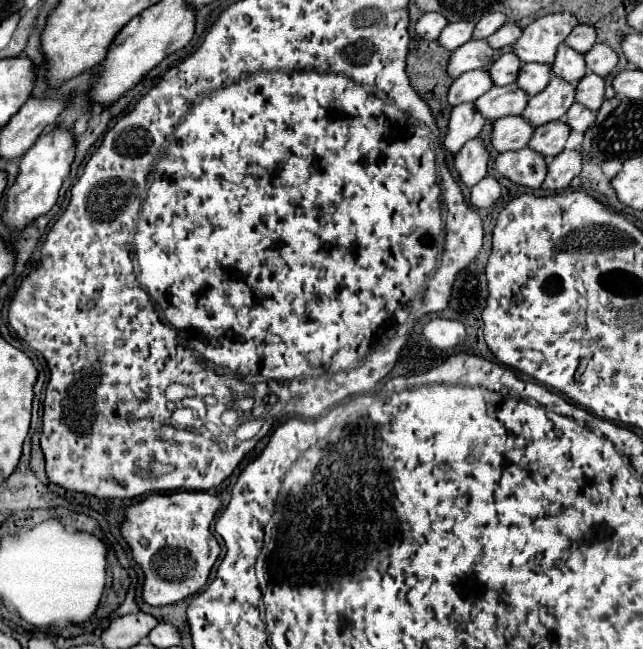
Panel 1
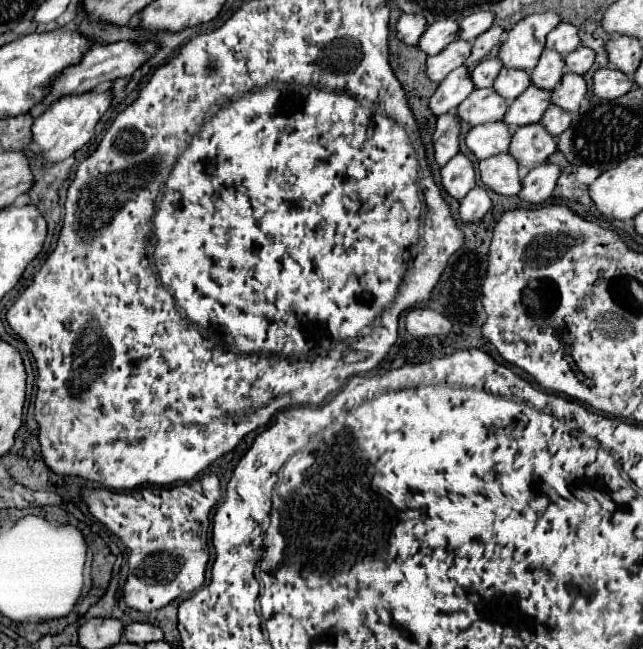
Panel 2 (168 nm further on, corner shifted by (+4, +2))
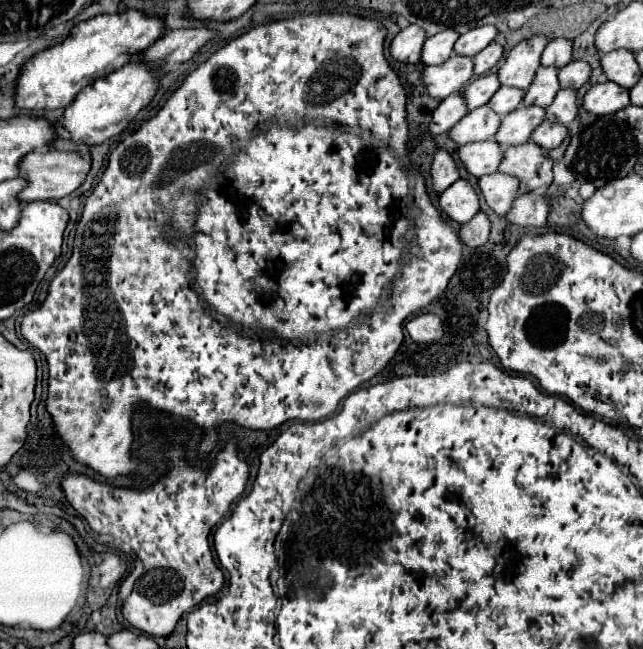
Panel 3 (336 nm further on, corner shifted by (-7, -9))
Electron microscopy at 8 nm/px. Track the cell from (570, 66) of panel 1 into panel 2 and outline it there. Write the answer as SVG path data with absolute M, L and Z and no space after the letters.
M544 49L536 69L530 73L532 85L544 91L552 91L558 83L560 77L564 75L564 57L560 53L552 53L552 49Z

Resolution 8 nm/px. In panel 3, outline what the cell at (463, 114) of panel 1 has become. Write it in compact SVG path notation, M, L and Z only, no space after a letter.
M439 148L435 152L435 160L433 160L433 166L431 166L431 174L433 174L433 190L439 192L439 194L445 188L449 188L455 180L459 180L457 162L453 160L453 156L445 148Z

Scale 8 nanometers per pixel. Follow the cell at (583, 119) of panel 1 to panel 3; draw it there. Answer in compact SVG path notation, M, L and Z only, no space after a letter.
M545 120L539 128L535 128L535 132L531 134L531 140L535 140L539 146L543 146L545 150L553 150L557 146L561 146L561 142L567 138L567 126L563 124L551 124L549 120Z

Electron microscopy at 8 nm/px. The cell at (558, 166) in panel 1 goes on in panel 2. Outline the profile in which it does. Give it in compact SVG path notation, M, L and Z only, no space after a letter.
M542 163L534 167L524 179L522 179L522 189L518 197L522 201L540 205L552 197L552 191L556 187L556 179L560 175L560 169L554 163Z

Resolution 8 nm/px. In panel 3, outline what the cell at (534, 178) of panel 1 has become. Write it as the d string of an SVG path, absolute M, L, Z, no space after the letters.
M503 172L481 176L479 188L481 188L487 204L497 214L507 214L511 210L511 204L519 196L519 182L515 180L515 176L507 176Z

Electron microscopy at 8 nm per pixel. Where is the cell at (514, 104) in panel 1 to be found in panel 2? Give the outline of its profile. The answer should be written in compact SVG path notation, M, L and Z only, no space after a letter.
M476 89L472 91L456 109L460 121L468 125L480 125L490 121L500 121L508 109L508 103L502 97L496 97L492 89Z

